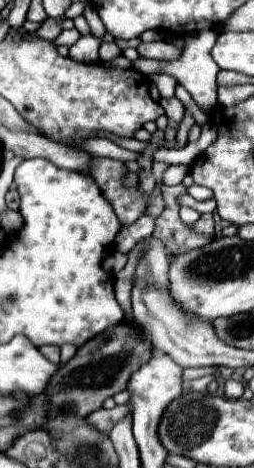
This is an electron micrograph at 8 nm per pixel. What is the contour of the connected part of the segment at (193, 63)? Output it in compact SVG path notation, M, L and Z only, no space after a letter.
M215 31L189 33L189 35L185 35L185 49L183 49L179 59L175 59L175 61L153 61L153 59L143 59L141 57L133 63L133 67L143 75L157 73L157 71L173 75L191 93L193 101L199 105L201 111L211 111L217 105L217 81L215 81L215 77L219 73L219 65L211 57L211 49L215 45L215 39L217 39Z

